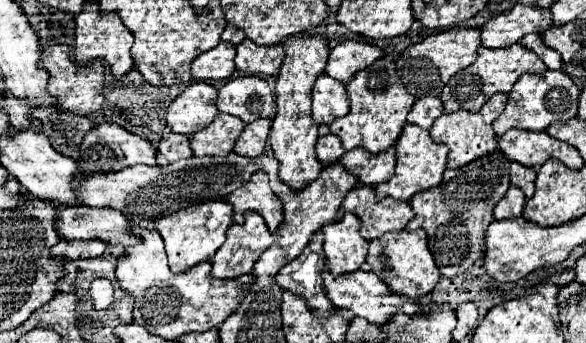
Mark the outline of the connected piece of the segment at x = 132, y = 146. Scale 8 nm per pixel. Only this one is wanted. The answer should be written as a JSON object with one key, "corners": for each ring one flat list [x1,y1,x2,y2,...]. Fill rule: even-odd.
{"corners":[[101,123,101,125,93,127,83,137,79,151,81,151,81,159,79,159,81,171,107,173,107,171,121,171,123,167,129,167,129,165,157,165,155,163,157,151,153,149,153,145,147,139,133,135,133,133,129,133,123,127,113,125,113,123]]}

